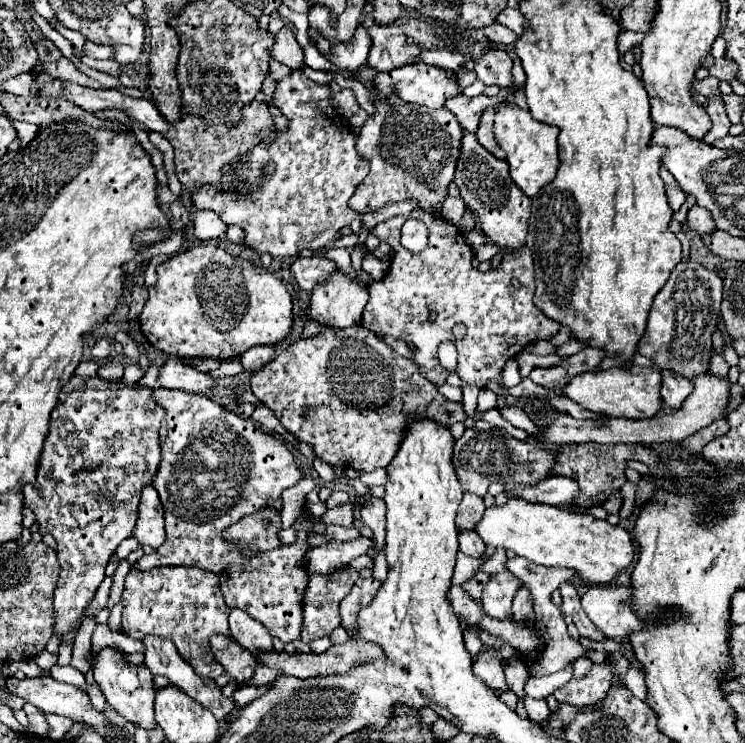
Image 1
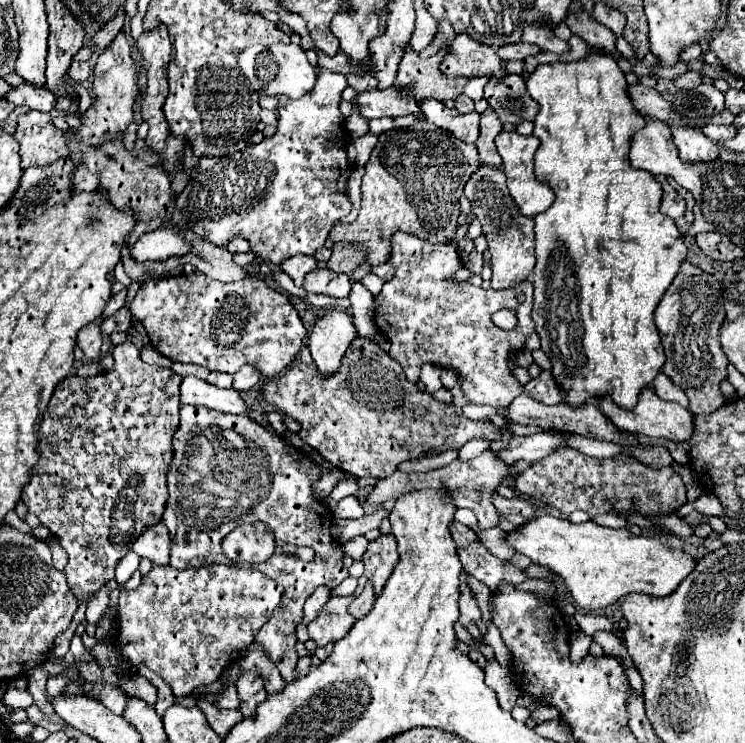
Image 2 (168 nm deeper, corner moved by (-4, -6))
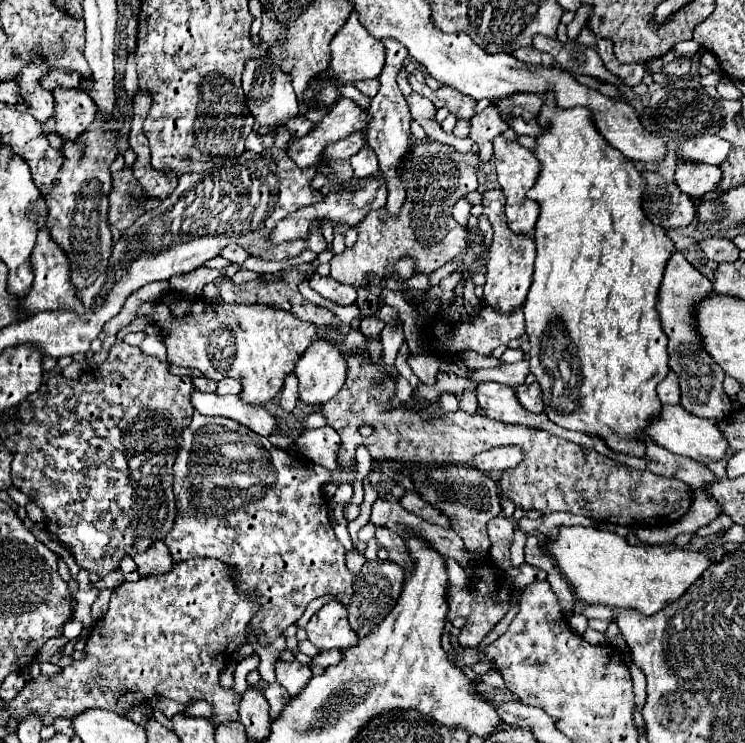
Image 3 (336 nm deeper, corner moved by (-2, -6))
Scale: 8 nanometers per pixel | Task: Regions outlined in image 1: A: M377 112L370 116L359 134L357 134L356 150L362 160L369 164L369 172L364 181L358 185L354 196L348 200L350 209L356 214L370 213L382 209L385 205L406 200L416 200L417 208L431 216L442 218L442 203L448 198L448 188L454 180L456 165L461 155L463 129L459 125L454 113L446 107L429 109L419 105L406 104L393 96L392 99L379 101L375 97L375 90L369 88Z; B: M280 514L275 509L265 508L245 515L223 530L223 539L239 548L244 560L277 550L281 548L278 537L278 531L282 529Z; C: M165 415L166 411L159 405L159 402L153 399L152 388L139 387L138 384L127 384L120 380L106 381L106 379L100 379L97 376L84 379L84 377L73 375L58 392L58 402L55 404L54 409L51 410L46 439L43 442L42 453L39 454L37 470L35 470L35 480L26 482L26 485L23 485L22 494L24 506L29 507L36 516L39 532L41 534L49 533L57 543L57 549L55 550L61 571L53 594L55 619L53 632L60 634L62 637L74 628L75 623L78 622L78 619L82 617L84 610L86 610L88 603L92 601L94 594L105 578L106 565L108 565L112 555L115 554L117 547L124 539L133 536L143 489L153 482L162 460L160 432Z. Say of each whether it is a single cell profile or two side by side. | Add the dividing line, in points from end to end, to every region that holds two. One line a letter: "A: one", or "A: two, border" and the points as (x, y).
A: one
B: one
C: one

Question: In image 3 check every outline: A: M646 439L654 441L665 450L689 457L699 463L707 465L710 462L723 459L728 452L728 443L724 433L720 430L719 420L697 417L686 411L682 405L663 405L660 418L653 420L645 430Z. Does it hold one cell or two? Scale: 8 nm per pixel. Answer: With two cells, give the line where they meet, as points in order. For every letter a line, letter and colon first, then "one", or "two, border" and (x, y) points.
A: one

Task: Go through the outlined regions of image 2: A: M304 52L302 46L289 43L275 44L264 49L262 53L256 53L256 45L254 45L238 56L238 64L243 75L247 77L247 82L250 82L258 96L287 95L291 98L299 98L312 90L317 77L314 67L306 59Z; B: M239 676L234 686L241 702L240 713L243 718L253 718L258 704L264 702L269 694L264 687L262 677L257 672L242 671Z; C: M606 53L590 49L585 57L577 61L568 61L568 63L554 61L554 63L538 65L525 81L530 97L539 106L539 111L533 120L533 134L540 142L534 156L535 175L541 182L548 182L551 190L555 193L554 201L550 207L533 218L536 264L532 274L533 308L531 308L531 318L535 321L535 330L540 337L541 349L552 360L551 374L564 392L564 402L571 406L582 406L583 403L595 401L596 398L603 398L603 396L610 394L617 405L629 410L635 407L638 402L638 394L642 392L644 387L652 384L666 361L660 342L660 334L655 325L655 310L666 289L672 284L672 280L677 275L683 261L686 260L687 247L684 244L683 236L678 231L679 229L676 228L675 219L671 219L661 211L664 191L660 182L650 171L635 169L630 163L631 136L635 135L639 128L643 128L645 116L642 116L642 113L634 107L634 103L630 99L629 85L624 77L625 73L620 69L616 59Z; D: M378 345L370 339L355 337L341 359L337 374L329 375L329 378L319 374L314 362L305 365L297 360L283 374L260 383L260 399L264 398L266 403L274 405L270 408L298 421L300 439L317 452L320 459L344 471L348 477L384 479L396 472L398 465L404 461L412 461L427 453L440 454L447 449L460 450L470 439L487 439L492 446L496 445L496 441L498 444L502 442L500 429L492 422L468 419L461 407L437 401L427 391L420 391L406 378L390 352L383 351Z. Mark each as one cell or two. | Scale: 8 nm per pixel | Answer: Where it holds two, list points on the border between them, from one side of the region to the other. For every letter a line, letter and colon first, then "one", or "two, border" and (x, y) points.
A: one
B: one
C: one
D: one

